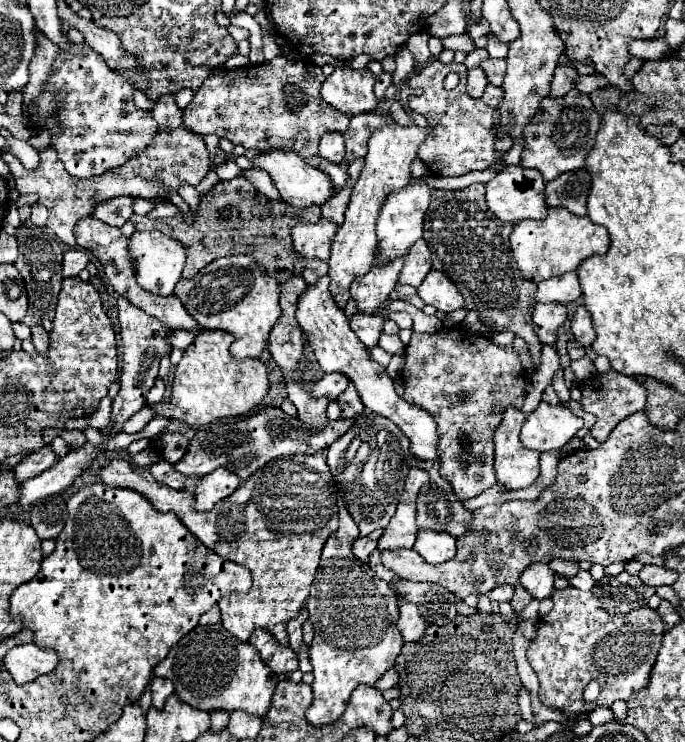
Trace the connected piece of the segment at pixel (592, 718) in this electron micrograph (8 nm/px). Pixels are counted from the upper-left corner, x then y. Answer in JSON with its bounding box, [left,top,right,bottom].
[589,706,612,726]

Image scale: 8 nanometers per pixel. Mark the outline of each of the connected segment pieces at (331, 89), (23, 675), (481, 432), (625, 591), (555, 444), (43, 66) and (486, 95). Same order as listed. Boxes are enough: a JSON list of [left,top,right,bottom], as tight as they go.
[[321,68,377,116],[3,642,59,684],[401,328,527,502],[591,572,655,614],[521,402,583,452],[23,30,57,106],[481,84,503,108]]

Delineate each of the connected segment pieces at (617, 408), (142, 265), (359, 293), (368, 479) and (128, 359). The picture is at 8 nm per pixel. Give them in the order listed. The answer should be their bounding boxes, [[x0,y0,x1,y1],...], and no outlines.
[[579,370,647,442],[129,232,185,296],[351,258,403,314],[327,410,409,564],[101,298,171,436]]

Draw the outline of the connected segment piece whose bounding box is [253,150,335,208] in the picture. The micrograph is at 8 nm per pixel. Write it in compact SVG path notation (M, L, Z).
M269 150L269 152L265 152L263 156L255 158L253 164L255 164L255 168L261 168L261 170L269 172L269 176L271 176L271 180L275 182L275 188L279 190L281 198L283 198L287 204L295 206L295 208L323 206L329 198L335 196L333 184L331 184L331 180L327 178L327 174L321 172L321 170L317 170L317 168L313 168L313 166L309 166L307 162L303 162L303 160L301 160L297 154L293 154L293 152L285 154L285 152L281 152L281 150Z

